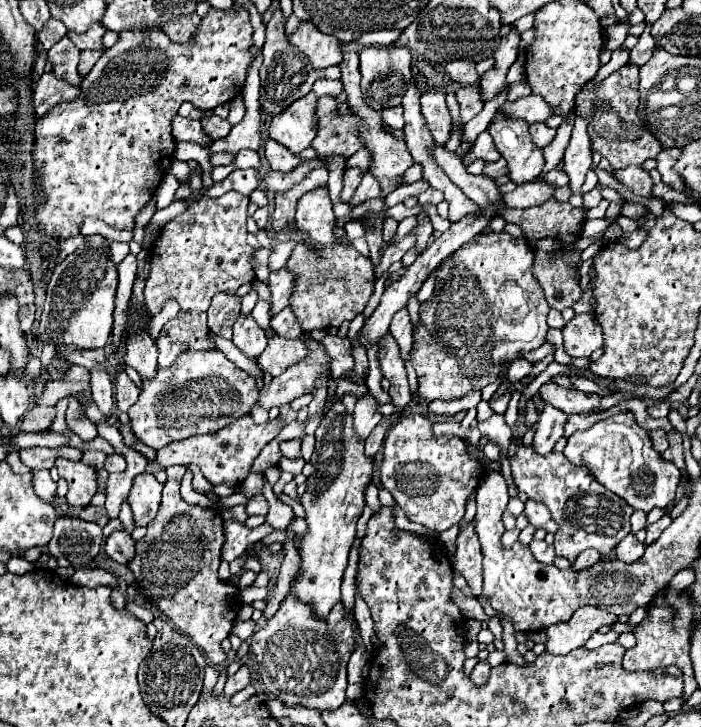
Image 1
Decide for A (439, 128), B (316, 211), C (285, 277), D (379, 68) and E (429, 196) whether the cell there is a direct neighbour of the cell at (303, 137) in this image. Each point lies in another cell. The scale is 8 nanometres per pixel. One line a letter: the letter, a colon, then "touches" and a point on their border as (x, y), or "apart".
A: apart
B: apart
C: apart
D: apart
E: apart

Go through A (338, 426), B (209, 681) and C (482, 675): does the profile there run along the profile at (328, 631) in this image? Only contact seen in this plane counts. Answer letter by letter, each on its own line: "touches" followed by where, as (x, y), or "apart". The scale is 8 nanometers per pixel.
A: touches (312, 607)
B: apart
C: apart

